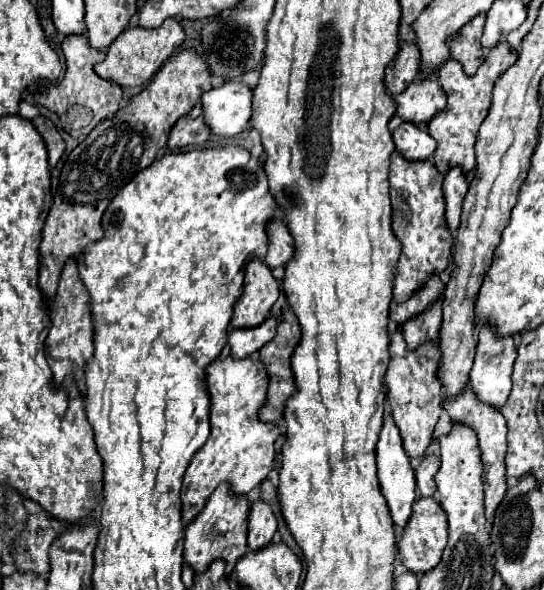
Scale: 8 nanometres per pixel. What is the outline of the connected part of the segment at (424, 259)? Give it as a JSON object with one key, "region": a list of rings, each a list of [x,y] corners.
{"region":[[[399,151],[391,155],[389,171],[389,193],[393,219],[391,229],[401,241],[401,255],[395,265],[393,277],[393,301],[407,301],[407,297],[425,283],[425,279],[437,271],[441,273],[449,265],[451,233],[447,233],[447,223],[443,221],[443,175],[429,161],[409,161]]]}

